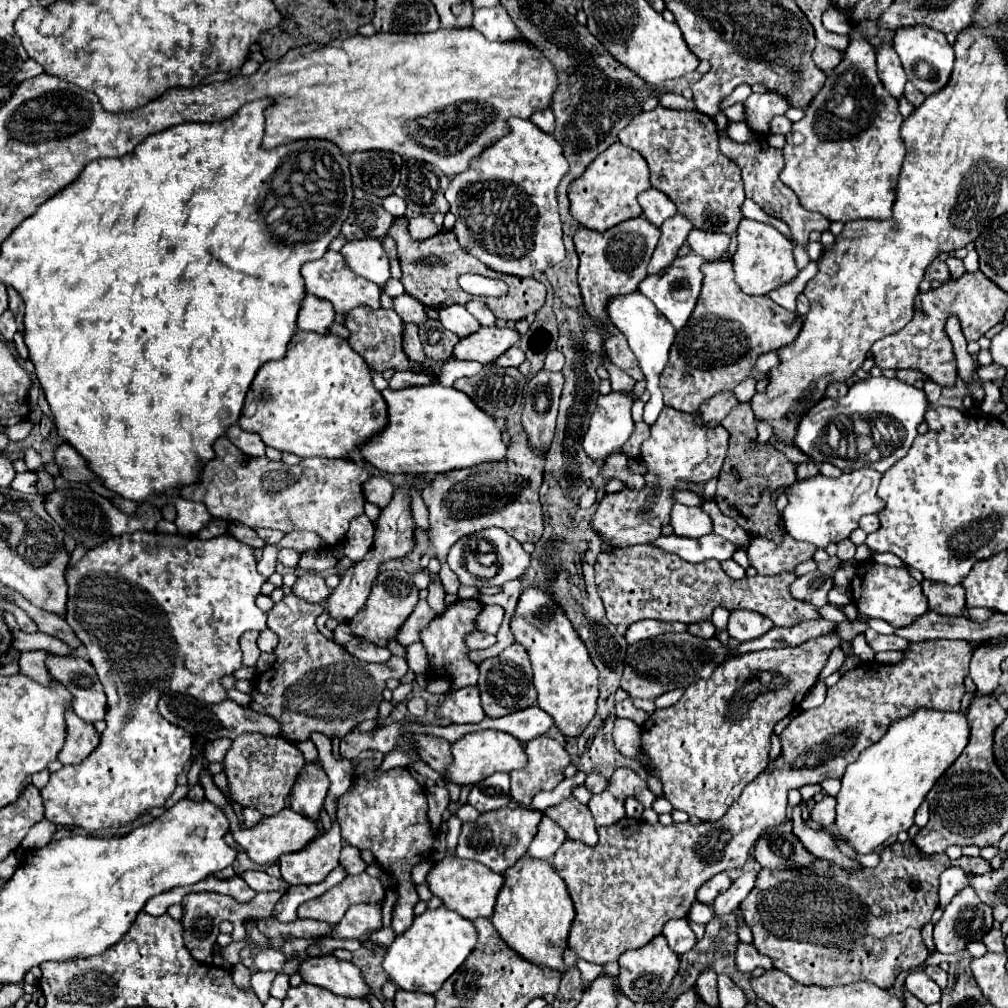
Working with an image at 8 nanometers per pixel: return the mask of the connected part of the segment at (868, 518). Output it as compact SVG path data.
M864 515L860 519L860 529L864 533L874 533L880 529L880 521L878 521L878 515Z

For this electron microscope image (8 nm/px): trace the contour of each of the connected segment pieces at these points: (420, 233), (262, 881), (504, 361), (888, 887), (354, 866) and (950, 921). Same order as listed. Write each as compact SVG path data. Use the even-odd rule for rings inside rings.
M418 215L418 217L414 217L414 225L410 223L408 229L410 229L410 235L412 235L414 239L428 239L428 237L434 237L440 227L434 225L434 221L432 221L430 217Z
M248 869L248 871L244 871L242 873L242 879L246 881L246 885L248 887L252 887L254 891L272 891L272 889L284 889L284 893L288 891L288 883L284 883L282 879L276 879L276 877L270 877L270 875L266 875L264 871L252 871L252 869Z
M508 349L504 355L500 355L494 363L500 367L518 367L524 361L524 351L522 349Z
M896 841L882 849L880 865L874 869L844 869L826 859L816 859L804 869L762 869L756 879L756 889L752 889L752 893L748 893L748 897L740 903L740 911L746 925L752 929L752 945L762 955L774 959L772 965L790 975L794 981L820 987L868 981L888 989L894 985L900 973L912 971L926 961L928 949L920 937L920 929L932 919L932 913L938 907L938 875L952 865L976 875L992 871L990 863L982 857L960 857L952 861L944 853L926 855L920 853L920 849L916 849L916 845L910 841ZM912 877L918 879L918 889L910 887Z
M344 845L342 847L342 855L340 855L340 865L346 867L348 873L362 873L366 871L366 863L364 859L360 857L360 849L352 847L352 845Z
M972 889L958 893L934 925L934 943L940 953L958 953L968 943L980 941L992 929L992 909Z

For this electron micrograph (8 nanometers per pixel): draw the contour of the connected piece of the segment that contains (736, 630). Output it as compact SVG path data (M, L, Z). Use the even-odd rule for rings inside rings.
M732 609L728 617L728 635L740 643L758 639L772 627L774 623L768 617L748 609Z

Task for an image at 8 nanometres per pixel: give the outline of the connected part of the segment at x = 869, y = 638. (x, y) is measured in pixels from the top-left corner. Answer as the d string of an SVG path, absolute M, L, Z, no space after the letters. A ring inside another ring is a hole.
M868 629L864 633L864 637L866 637L866 643L874 649L874 653L880 653L880 651L904 651L910 645L908 641L904 641L898 635L880 635L874 629Z

